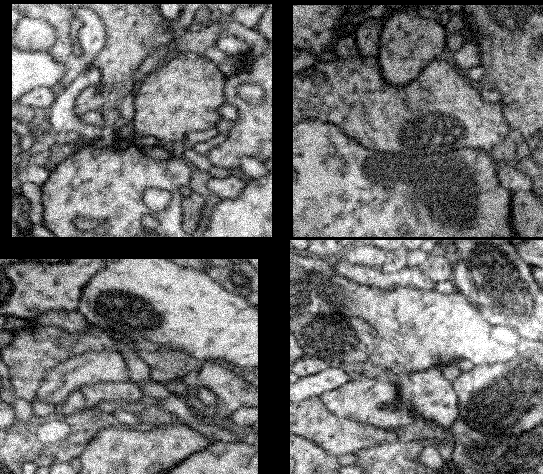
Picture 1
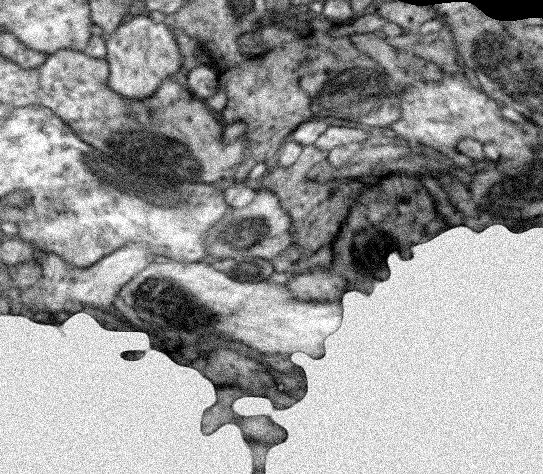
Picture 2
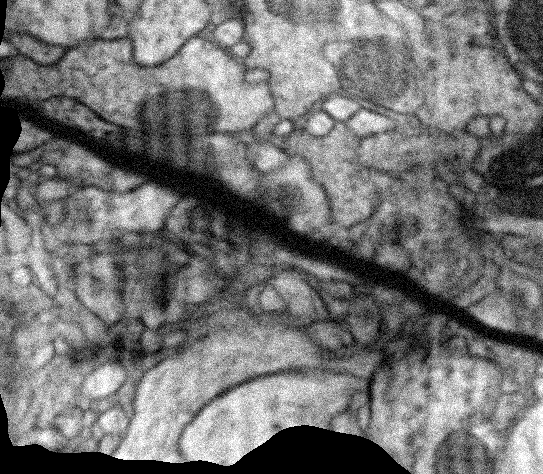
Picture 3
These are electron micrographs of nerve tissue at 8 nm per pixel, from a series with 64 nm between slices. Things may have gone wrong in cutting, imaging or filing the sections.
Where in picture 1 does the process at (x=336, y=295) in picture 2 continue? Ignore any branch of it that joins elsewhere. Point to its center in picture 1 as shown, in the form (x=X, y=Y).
(x=32, y=34)

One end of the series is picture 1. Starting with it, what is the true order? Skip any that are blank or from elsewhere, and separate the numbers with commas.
1, 3, 2

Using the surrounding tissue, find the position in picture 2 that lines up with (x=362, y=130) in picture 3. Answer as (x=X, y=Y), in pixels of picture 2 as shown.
(x=330, y=145)

